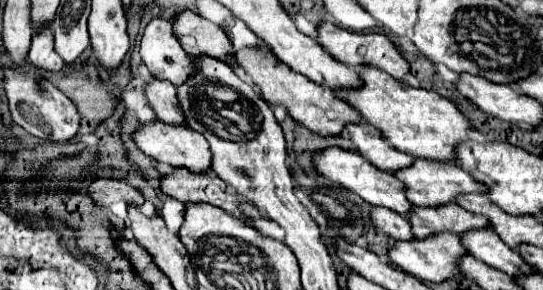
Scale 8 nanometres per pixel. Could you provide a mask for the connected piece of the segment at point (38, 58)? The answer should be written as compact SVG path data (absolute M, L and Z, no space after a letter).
M49 27L41 29L37 35L33 35L29 61L35 69L45 69L45 71L61 71L63 69L63 59L59 59L53 49L53 37L51 37Z

